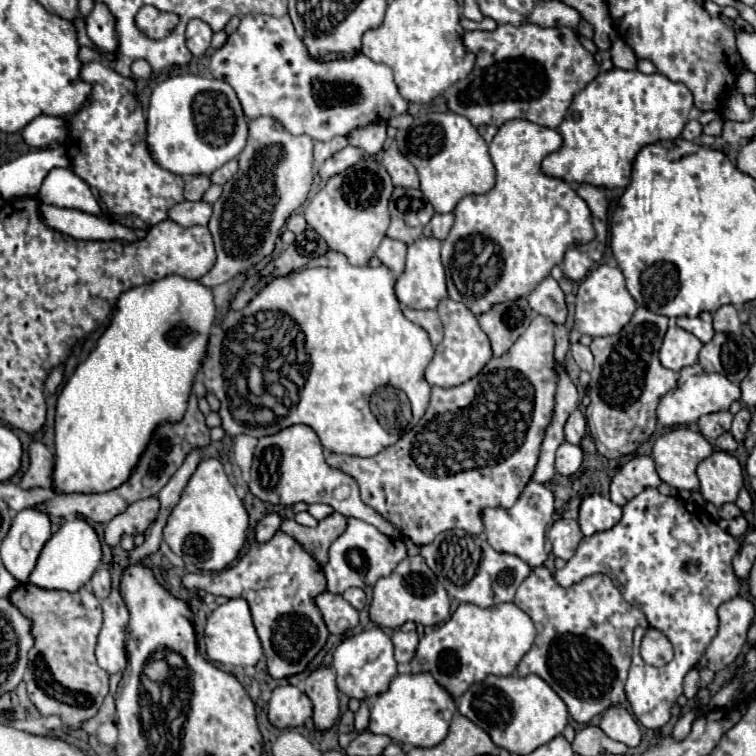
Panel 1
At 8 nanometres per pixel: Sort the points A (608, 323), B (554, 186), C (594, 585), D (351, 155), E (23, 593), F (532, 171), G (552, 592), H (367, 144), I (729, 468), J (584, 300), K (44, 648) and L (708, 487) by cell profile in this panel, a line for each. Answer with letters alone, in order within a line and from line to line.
A J
B F
C G
D
E K
H
I L

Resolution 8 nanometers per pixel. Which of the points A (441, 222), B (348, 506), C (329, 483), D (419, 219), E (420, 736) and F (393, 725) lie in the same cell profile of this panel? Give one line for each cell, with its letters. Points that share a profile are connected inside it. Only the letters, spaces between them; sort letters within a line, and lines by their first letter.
A
B C
D
E F

